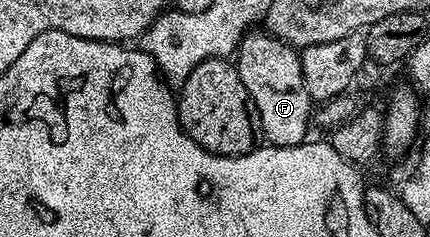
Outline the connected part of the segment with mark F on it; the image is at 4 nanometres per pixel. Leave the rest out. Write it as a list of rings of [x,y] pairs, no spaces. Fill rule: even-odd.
[[[250,31],[237,48],[236,64],[244,87],[248,87],[250,98],[262,124],[261,136],[271,145],[292,147],[307,140],[306,132],[312,125],[312,102],[308,87],[304,87],[304,71],[299,50],[286,41],[272,36],[268,31]]]

